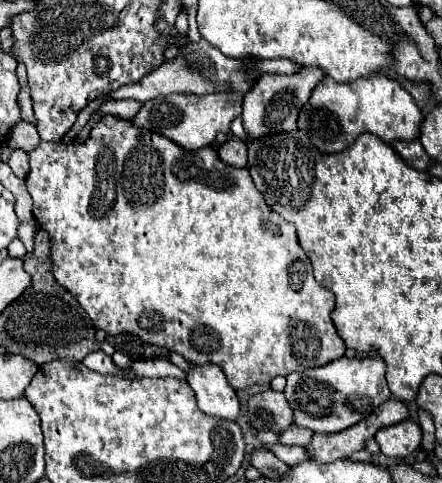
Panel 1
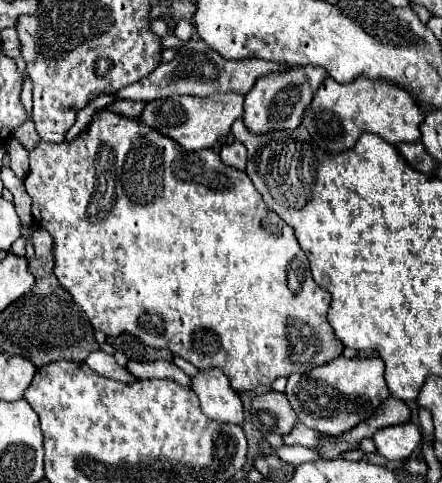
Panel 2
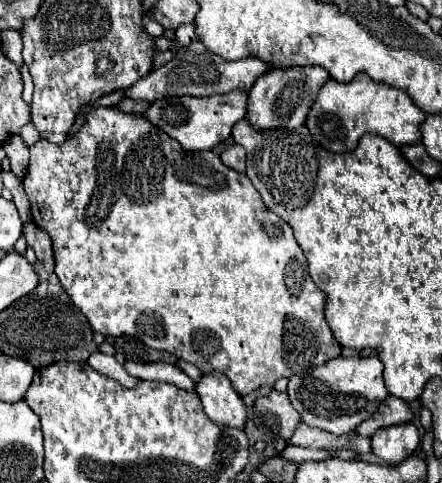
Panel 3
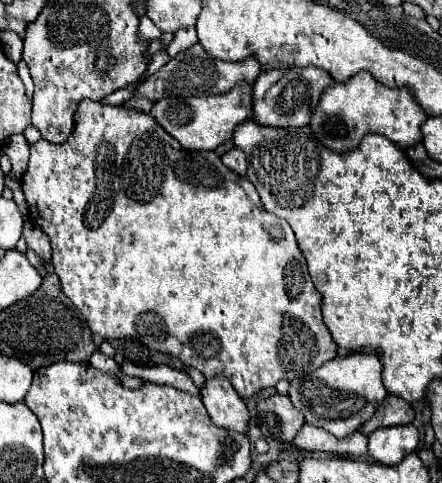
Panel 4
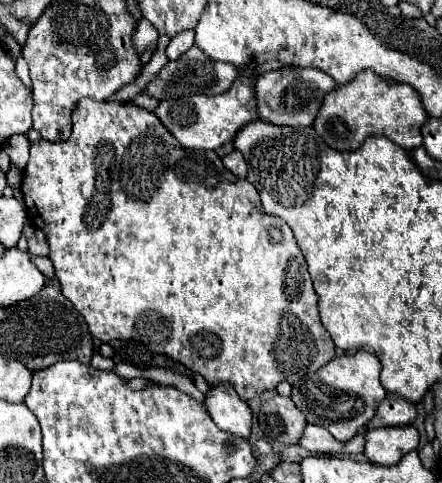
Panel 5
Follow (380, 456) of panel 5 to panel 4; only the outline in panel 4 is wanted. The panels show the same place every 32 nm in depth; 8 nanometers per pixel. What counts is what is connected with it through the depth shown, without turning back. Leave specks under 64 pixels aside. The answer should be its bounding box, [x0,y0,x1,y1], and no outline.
[368,424,418,466]

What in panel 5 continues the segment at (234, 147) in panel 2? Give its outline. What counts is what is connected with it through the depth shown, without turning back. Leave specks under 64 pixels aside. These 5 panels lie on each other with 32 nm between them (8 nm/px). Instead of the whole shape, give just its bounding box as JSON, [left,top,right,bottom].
[222,150,246,178]

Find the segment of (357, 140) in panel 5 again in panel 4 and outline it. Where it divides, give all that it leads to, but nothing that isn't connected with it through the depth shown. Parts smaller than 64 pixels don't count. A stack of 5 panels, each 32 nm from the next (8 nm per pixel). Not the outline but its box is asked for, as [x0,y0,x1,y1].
[308,72,426,154]

